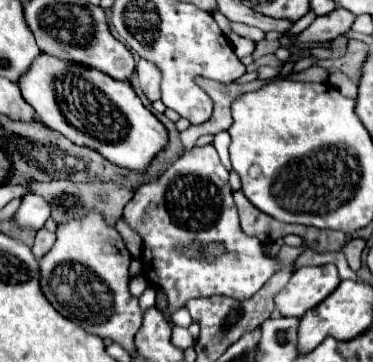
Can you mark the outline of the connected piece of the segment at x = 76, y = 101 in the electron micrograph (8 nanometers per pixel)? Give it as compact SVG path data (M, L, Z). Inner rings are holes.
M44 53L32 63L28 75L24 75L18 85L26 103L34 107L40 123L62 133L76 145L98 151L110 163L144 173L152 159L168 145L168 129L142 105L132 85L114 81L102 71Z

